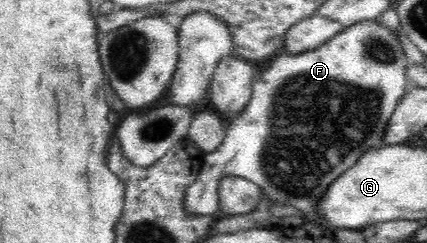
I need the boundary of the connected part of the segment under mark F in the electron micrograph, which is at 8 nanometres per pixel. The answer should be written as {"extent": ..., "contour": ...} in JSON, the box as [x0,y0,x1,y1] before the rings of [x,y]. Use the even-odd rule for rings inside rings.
{"extent":[183,19,409,222],"contour":[[[369,19],[344,27],[339,34],[333,35],[333,38],[330,38],[325,44],[318,46],[315,50],[303,52],[301,54],[279,52],[273,57],[273,63],[269,68],[267,68],[265,72],[259,72],[258,76],[254,79],[251,100],[247,102],[247,106],[241,110],[238,118],[227,123],[227,134],[225,140],[223,140],[223,144],[221,144],[221,146],[213,153],[204,154],[202,167],[199,171],[199,176],[197,176],[197,182],[193,182],[193,185],[189,186],[186,191],[185,200],[183,200],[185,211],[197,215],[201,219],[211,220],[213,214],[219,209],[218,185],[225,177],[241,177],[259,186],[262,194],[269,198],[271,202],[281,204],[281,206],[293,206],[293,208],[297,208],[299,212],[303,212],[307,218],[325,222],[325,220],[321,218],[321,214],[317,212],[317,202],[325,196],[329,184],[331,184],[337,176],[341,176],[349,166],[353,166],[353,164],[357,162],[357,158],[359,158],[365,150],[369,150],[369,148],[381,148],[381,146],[383,146],[381,138],[385,136],[385,134],[383,134],[383,132],[387,130],[385,126],[389,124],[389,119],[395,114],[395,108],[397,108],[397,104],[400,103],[399,100],[404,96],[405,83],[407,79],[409,79],[405,75],[405,71],[409,65],[407,57],[405,56],[405,51],[403,51],[403,47],[401,47],[399,37],[397,37],[391,29],[379,25],[379,21],[376,19]],[[331,150],[337,150],[337,154],[339,154],[339,156],[335,154],[335,160],[329,160],[329,158],[327,158],[327,154],[329,154]]]}

